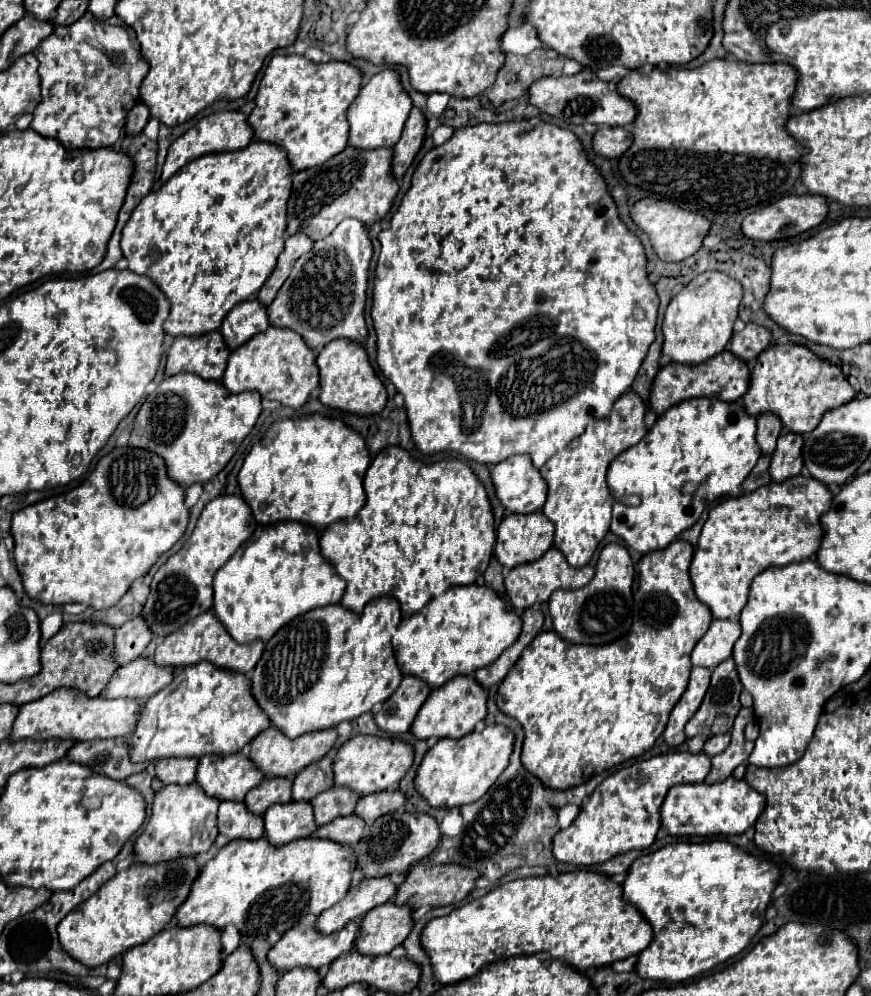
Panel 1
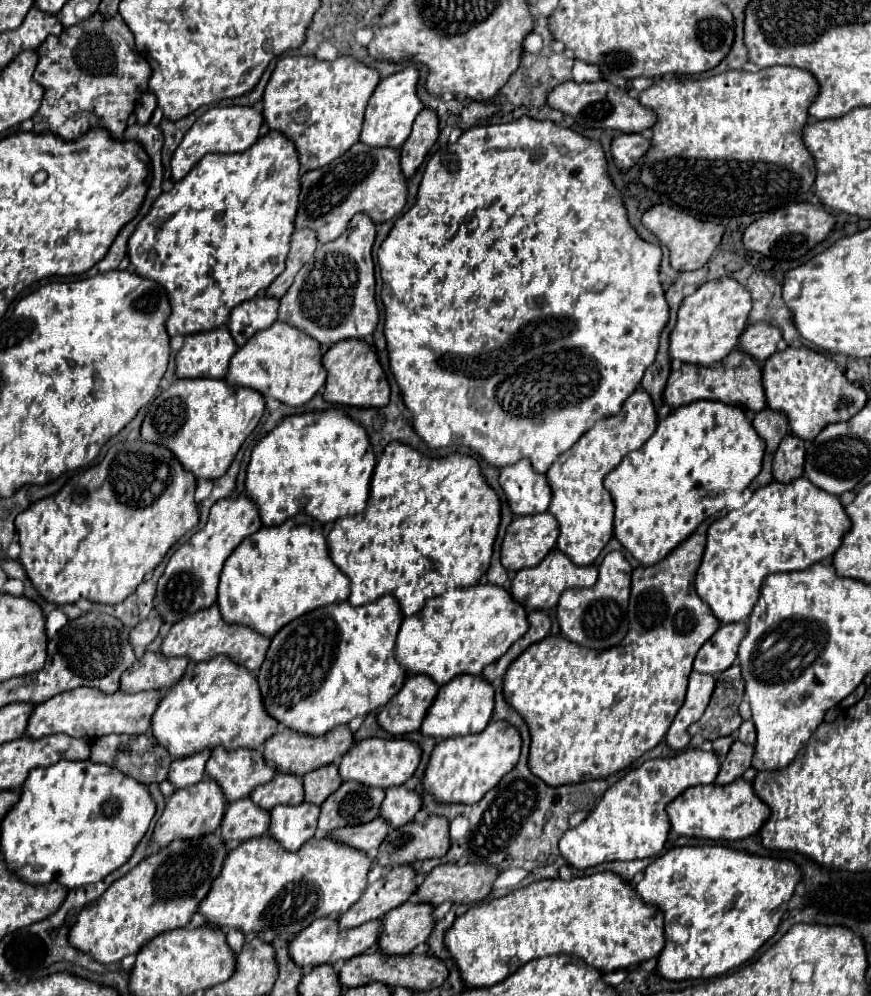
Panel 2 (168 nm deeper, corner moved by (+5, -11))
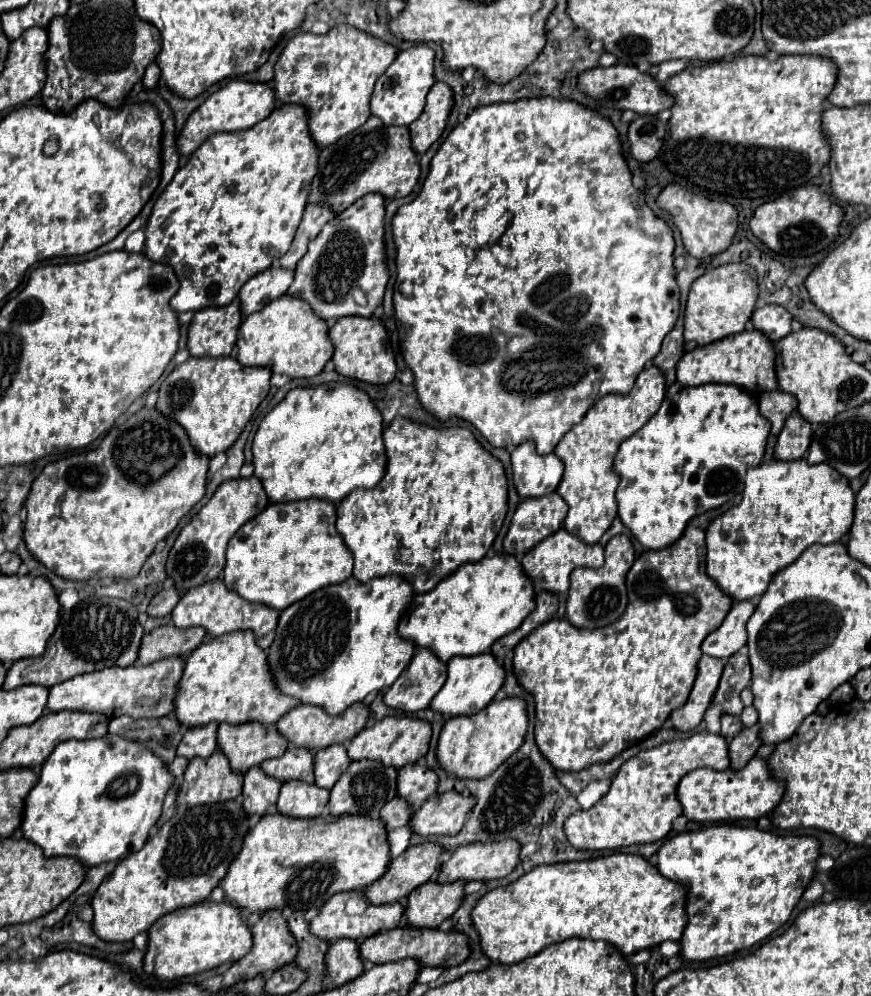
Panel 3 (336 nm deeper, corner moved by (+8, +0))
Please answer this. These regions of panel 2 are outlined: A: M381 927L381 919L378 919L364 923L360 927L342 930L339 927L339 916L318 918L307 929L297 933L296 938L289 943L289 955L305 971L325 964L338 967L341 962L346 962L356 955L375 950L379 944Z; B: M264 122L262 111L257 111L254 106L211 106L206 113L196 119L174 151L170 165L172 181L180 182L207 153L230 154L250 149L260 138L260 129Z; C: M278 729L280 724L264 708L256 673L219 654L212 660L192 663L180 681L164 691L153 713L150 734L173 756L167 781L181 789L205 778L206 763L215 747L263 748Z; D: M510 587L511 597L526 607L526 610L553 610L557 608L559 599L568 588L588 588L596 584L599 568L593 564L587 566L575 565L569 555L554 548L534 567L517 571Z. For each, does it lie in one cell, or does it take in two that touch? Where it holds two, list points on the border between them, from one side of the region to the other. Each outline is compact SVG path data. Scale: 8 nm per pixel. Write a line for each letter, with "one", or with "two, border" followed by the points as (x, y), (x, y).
A: one
B: one
C: two, border (210, 750), (204, 748), (187, 756), (173, 758)
D: one

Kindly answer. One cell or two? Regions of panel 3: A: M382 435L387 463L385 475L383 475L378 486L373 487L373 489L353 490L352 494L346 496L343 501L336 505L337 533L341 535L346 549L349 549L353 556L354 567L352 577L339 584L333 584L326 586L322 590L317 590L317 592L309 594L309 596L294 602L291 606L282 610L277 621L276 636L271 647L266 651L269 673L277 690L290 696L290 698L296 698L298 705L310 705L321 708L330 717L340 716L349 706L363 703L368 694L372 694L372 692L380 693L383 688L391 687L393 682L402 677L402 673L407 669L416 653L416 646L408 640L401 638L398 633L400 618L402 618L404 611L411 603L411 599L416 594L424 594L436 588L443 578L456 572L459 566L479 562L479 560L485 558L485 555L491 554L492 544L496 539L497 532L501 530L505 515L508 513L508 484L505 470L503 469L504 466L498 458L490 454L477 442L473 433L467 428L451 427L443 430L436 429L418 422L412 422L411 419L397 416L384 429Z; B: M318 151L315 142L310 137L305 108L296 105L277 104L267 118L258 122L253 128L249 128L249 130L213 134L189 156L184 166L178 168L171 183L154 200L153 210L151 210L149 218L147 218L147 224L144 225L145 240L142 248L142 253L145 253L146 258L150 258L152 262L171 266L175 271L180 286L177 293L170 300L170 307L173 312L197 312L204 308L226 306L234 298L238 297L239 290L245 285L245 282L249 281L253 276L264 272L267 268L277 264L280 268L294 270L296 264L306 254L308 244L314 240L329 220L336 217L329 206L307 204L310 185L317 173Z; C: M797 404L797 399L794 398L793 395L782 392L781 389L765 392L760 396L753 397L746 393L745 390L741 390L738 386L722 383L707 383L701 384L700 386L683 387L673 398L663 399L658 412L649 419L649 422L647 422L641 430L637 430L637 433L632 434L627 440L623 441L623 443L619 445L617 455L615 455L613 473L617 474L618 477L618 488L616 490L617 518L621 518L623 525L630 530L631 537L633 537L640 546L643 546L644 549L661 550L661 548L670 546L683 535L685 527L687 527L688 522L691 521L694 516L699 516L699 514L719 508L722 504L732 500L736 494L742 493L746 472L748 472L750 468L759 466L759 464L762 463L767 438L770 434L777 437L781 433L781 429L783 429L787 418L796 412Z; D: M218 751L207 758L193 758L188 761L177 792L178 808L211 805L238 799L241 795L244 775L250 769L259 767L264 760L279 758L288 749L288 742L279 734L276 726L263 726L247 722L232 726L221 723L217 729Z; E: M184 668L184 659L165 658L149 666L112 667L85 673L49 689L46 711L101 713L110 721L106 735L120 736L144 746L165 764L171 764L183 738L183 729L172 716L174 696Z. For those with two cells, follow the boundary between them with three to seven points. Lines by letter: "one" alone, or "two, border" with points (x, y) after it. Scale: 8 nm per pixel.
A: two, border (352, 577), (364, 583), (380, 575), (400, 575), (409, 582), (414, 594)
B: two, border (307, 204), (302, 211), (289, 247), (277, 260), (277, 263)
C: two, border (757, 397), (757, 407), (760, 414), (769, 423), (770, 433)
D: two, border (218, 751), (222, 753), (234, 771), (243, 775)
E: two, border (171, 715), (167, 714), (154, 718), (134, 718), (129, 715), (117, 715), (110, 719)

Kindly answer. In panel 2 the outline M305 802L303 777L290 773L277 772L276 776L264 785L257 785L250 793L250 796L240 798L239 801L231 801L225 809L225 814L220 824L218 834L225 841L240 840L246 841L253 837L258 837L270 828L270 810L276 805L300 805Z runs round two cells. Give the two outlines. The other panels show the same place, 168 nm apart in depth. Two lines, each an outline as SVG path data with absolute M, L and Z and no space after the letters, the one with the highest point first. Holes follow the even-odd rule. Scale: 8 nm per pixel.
M277 772L268 783L257 785L249 797L256 806L267 811L276 805L300 805L305 802L303 777Z
M247 796L239 801L229 802L218 834L225 841L237 839L242 842L268 832L270 822L270 811L256 806L252 798Z

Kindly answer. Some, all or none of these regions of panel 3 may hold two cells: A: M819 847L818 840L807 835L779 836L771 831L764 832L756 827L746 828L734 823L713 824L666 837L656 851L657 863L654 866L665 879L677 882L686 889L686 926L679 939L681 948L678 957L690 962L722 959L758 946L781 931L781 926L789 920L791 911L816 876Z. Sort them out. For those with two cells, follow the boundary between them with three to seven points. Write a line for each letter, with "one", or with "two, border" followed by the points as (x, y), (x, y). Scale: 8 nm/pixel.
A: one

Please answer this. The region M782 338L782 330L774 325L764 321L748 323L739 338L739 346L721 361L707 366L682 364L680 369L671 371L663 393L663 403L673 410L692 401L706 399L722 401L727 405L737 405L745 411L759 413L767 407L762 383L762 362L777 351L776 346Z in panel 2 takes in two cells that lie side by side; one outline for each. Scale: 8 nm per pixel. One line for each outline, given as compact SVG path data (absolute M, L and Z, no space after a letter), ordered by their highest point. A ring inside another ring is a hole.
M764 321L748 323L745 331L741 333L738 347L762 363L777 351L776 346L782 338L782 330L774 325Z
M737 347L727 357L712 365L682 364L680 369L671 371L663 393L665 405L673 410L700 399L722 401L727 405L737 405L745 411L759 413L767 407L762 383L762 363Z

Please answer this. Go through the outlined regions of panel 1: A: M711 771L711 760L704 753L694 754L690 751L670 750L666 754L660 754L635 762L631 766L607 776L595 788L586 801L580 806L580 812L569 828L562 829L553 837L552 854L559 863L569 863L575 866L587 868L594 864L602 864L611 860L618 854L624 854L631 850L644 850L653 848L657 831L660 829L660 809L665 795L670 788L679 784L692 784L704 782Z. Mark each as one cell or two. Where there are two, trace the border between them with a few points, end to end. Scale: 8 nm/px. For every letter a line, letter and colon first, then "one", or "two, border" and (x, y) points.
A: one

